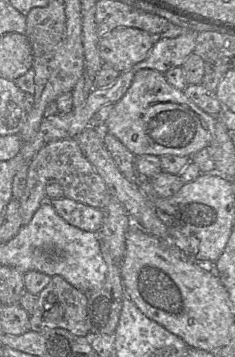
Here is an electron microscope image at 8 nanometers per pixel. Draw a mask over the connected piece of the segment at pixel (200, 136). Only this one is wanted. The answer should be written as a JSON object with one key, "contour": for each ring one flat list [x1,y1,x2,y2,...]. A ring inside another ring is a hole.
{"contour":[[141,69,127,92,113,105,102,131,115,136,136,157,150,154,191,158,198,151,208,149,215,125,216,117,196,106,184,91,169,84,163,73]]}

